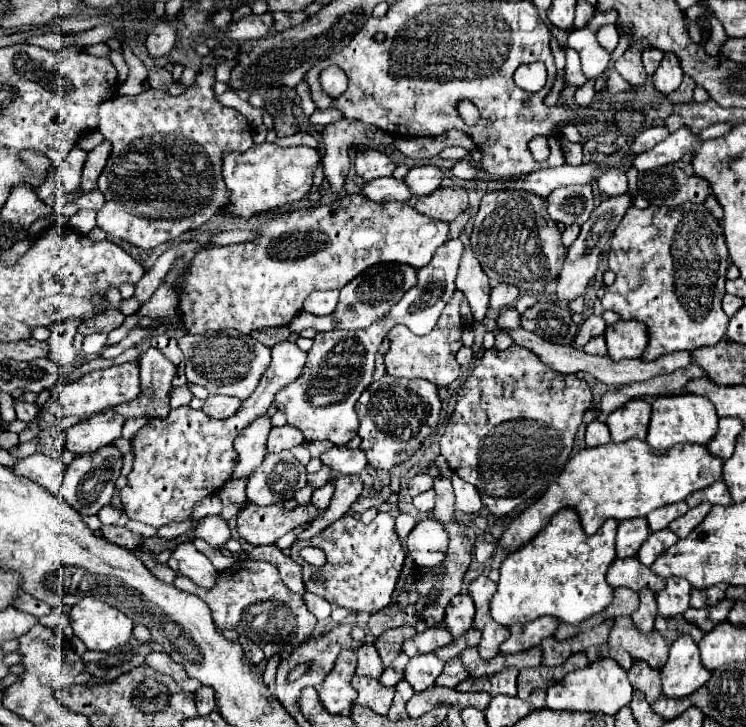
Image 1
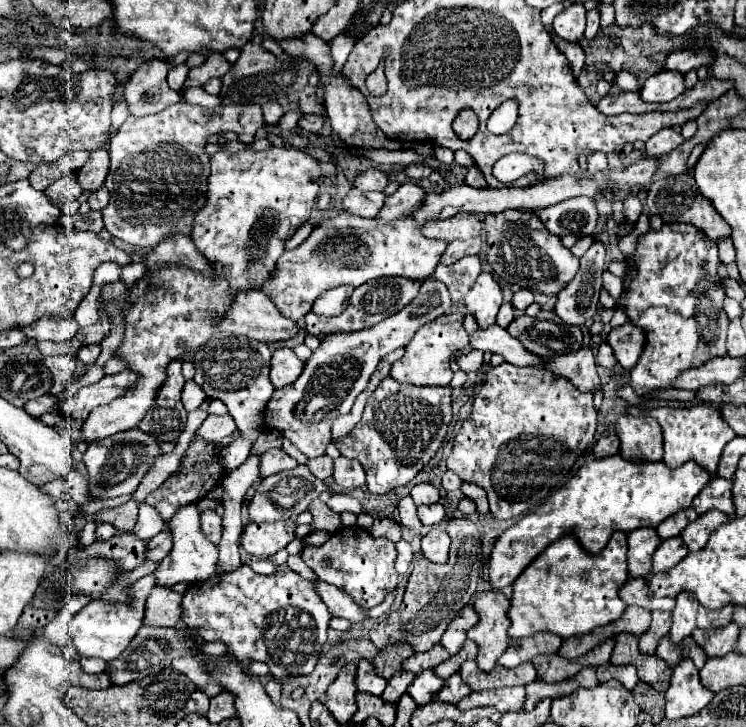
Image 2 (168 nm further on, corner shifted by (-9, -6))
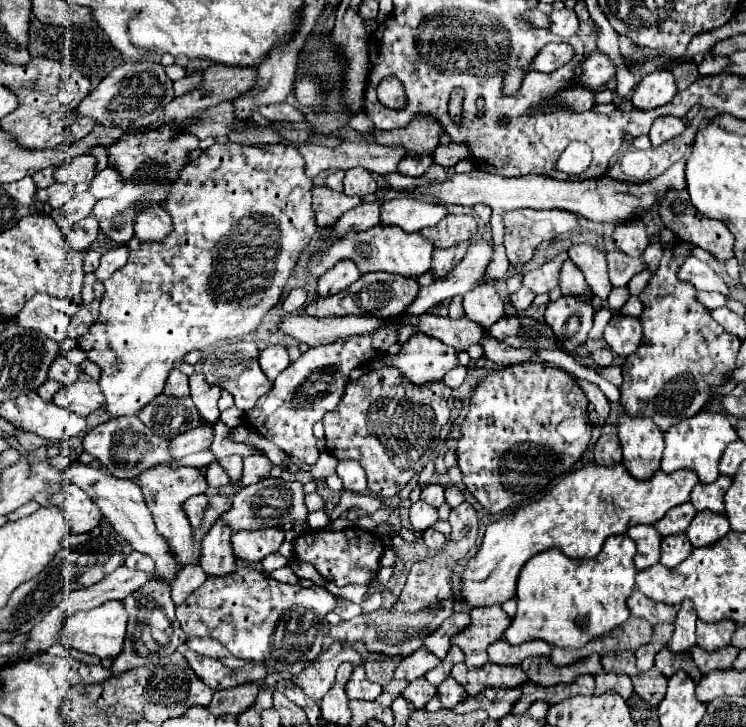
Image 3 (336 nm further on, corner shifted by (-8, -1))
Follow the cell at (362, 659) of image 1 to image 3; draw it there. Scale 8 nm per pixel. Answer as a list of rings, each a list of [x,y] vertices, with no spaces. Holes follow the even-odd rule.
[[[355,667],[355,669],[353,669],[353,675],[351,675],[349,683],[347,683],[347,691],[345,691],[345,693],[347,693],[349,699],[375,701],[375,699],[381,695],[381,691],[383,691],[383,689],[381,689],[379,685],[367,681],[363,667]]]

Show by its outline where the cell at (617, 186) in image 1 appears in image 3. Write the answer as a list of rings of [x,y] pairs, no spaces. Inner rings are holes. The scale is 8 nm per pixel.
[[[633,219],[633,221],[625,223],[625,225],[615,227],[613,241],[615,241],[617,249],[627,253],[629,257],[641,257],[643,251],[647,249],[647,245],[649,245],[645,225],[639,219]]]

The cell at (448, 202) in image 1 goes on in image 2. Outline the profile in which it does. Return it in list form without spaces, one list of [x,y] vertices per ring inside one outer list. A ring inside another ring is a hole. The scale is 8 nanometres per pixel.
[[[460,212],[458,216],[452,216],[450,220],[426,222],[422,228],[422,234],[428,238],[452,242],[452,240],[466,240],[466,238],[478,236],[480,230],[482,230],[482,222],[476,214]]]

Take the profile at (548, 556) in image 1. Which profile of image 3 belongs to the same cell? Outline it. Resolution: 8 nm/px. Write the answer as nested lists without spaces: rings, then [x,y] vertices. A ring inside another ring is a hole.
[[[613,535],[605,541],[599,557],[593,557],[593,559],[581,559],[581,561],[567,559],[557,549],[535,555],[521,569],[521,575],[517,581],[517,615],[513,617],[509,629],[505,631],[505,639],[511,645],[521,645],[525,641],[541,639],[553,647],[581,649],[589,641],[595,641],[601,635],[609,633],[611,629],[619,627],[629,619],[627,597],[635,589],[635,575],[637,575],[637,569],[633,563],[635,553],[637,553],[635,543],[627,535]]]

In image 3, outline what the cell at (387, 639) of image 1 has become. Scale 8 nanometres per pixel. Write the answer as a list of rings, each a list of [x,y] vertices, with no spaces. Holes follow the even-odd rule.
[[[369,653],[365,659],[365,673],[367,679],[385,687],[391,679],[393,679],[393,671],[399,665],[399,657],[385,657],[385,655],[377,655],[377,653]]]

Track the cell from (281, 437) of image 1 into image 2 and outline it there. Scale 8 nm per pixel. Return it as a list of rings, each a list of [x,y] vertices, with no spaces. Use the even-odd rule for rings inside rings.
[[[270,448],[266,454],[262,454],[262,462],[260,462],[260,474],[266,478],[266,476],[272,476],[276,472],[282,472],[282,470],[290,470],[290,468],[296,468],[298,462],[286,454],[284,448]]]

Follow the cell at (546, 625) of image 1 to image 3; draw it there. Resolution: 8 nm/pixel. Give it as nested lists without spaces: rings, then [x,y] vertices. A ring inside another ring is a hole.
[[[501,639],[487,647],[487,655],[489,655],[489,661],[499,665],[519,665],[525,657],[531,657],[531,655],[549,657],[551,647],[549,643],[541,643],[541,641],[529,641],[529,643],[521,643],[513,647],[505,639]]]

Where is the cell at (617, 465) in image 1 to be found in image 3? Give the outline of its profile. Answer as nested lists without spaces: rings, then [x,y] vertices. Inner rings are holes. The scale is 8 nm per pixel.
[[[621,463],[613,467],[589,465],[569,473],[543,499],[521,505],[517,511],[487,527],[477,555],[463,569],[459,601],[469,609],[503,605],[515,597],[519,571],[533,555],[559,549],[571,559],[597,557],[607,537],[627,533],[629,527],[639,523],[653,525],[671,507],[687,503],[697,481],[697,475],[685,469],[671,475],[657,471],[649,481],[637,481]]]

